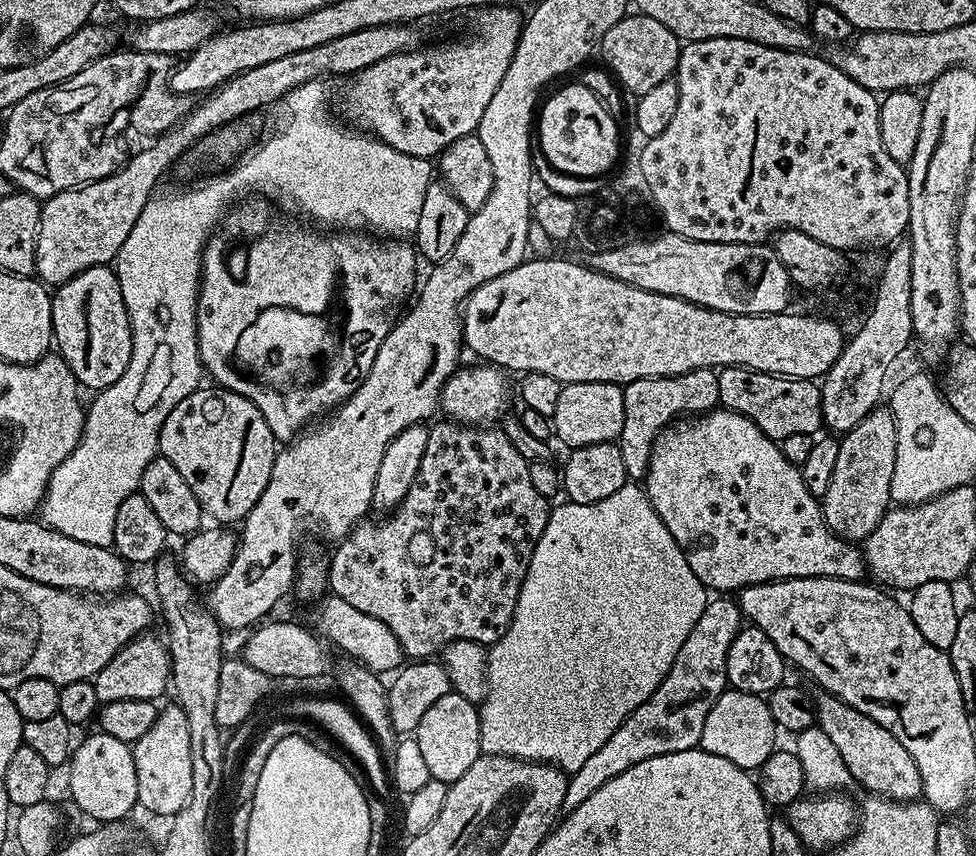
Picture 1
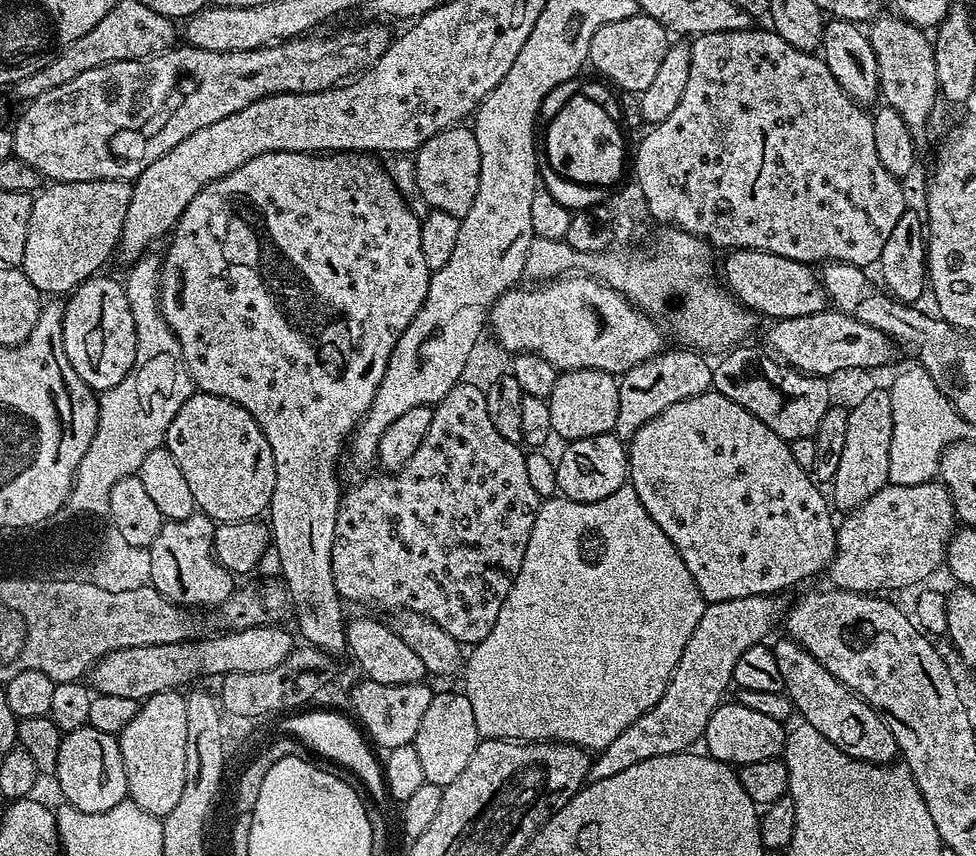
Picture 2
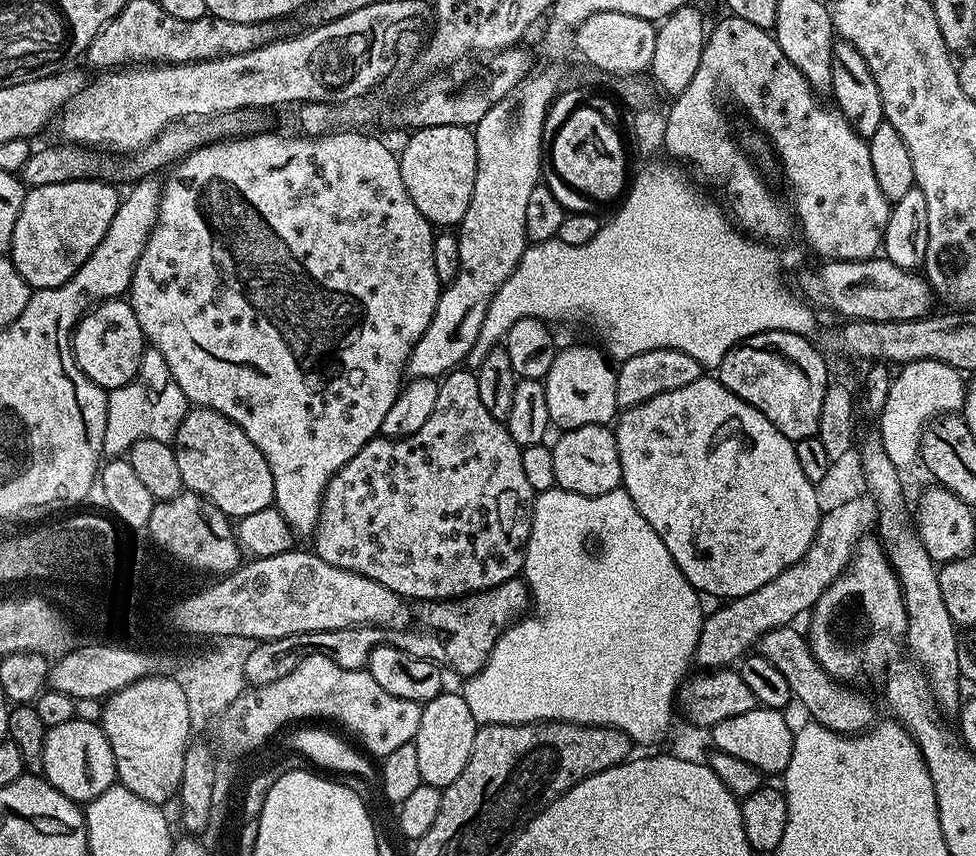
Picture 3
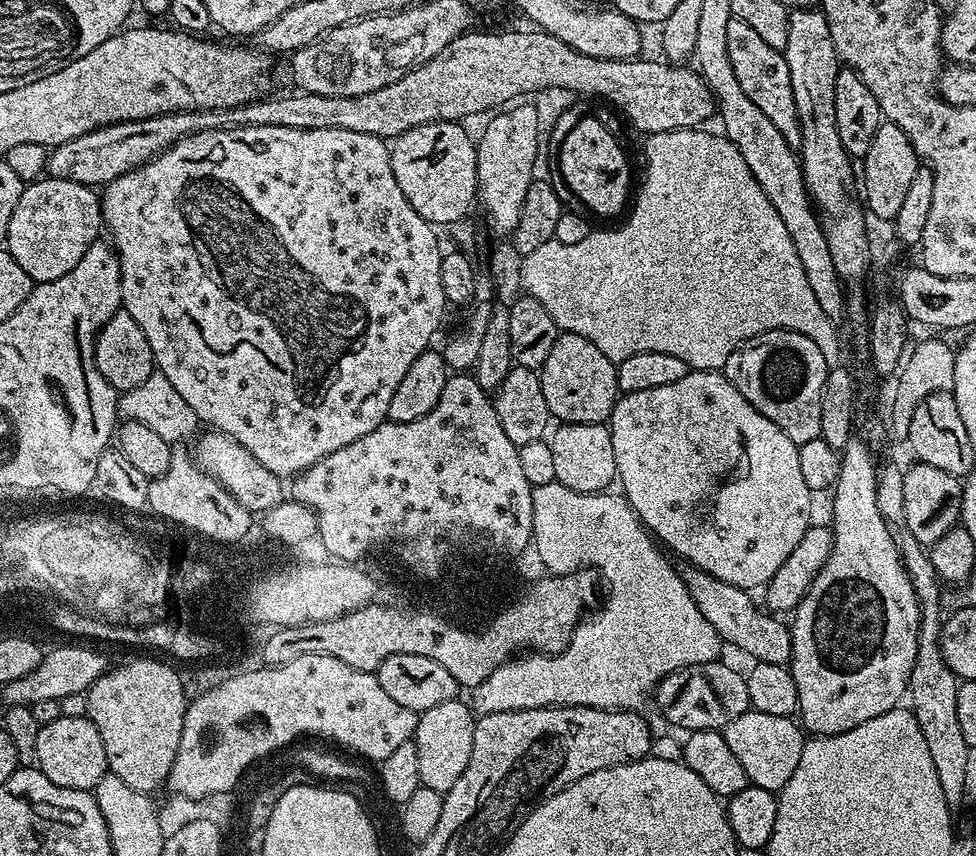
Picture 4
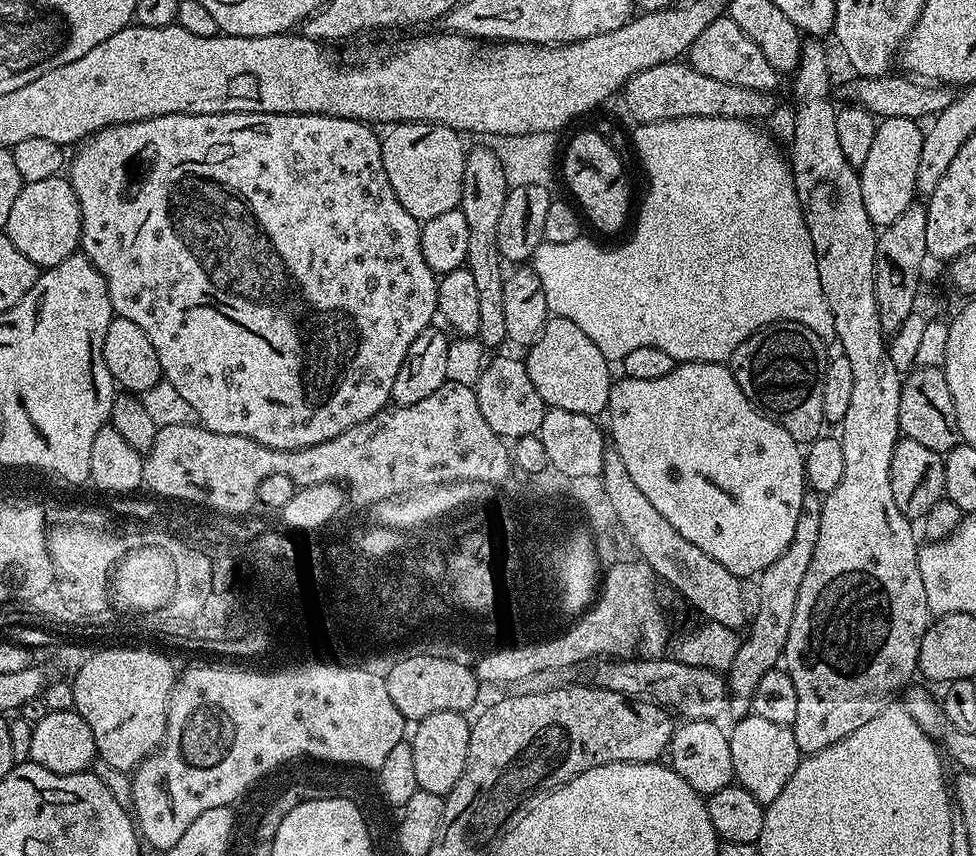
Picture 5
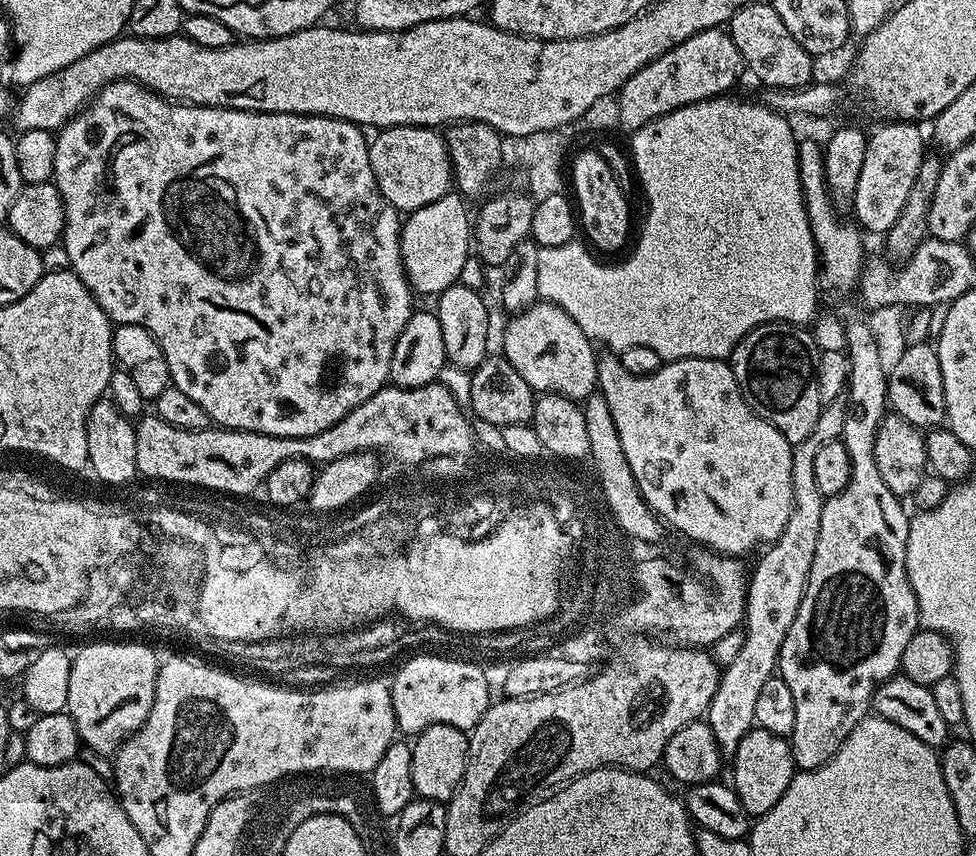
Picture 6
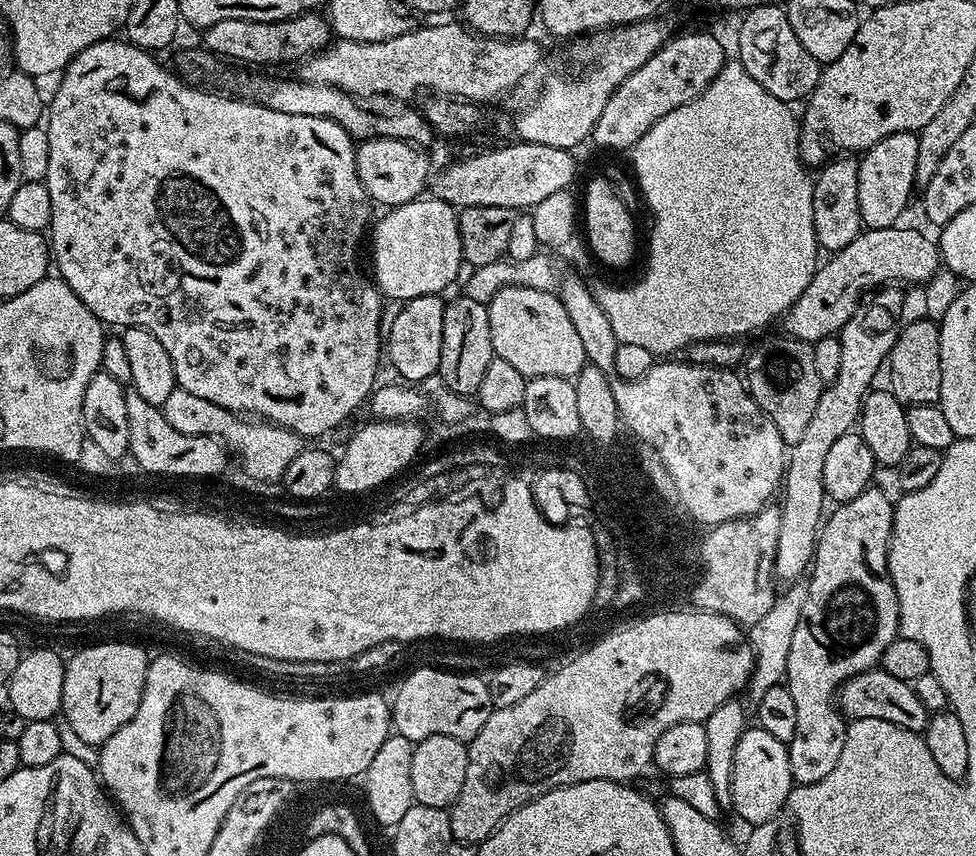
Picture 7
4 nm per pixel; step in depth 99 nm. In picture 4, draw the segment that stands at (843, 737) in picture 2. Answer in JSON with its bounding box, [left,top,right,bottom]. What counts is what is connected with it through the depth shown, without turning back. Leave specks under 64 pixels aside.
[679,566,792,665]

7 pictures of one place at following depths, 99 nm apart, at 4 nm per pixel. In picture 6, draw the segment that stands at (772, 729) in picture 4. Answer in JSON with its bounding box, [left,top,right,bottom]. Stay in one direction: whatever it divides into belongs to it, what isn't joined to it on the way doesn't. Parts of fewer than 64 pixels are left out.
[730,727,794,818]

